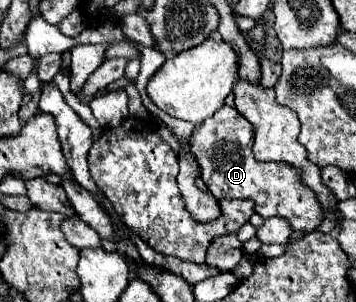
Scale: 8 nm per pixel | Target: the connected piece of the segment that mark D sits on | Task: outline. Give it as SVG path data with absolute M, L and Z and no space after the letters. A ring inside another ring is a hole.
M224 105L222 109L218 109L212 117L208 117L192 135L192 151L198 157L198 163L202 165L202 181L206 183L206 187L214 193L216 199L254 199L256 201L256 213L264 219L268 217L284 217L292 229L304 229L304 231L312 231L322 219L322 207L316 201L314 193L310 193L310 189L300 185L300 173L294 173L294 169L286 163L262 163L256 161L252 155L252 145L254 145L254 129L248 123L248 119L244 119L236 107L228 107Z

